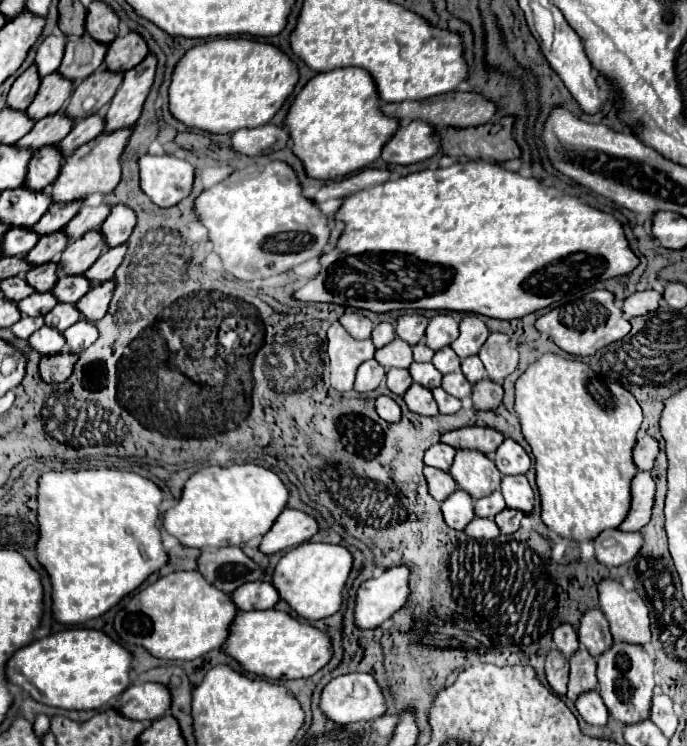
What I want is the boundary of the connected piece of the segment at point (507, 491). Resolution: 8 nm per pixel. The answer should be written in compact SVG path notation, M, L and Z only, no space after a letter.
M502 476L500 488L506 506L514 510L522 510L526 516L534 510L534 492L526 480L526 476Z

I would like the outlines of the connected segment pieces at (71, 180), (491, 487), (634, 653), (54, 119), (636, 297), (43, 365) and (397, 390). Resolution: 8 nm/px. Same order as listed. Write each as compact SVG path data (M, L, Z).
M122 128L118 132L110 134L100 134L92 142L80 146L74 156L66 160L66 164L60 168L60 174L56 182L52 184L52 200L66 204L66 202L76 202L76 200L86 200L90 194L110 194L116 184L120 182L120 156L124 152L124 146L128 144L132 128Z
M458 450L450 474L460 490L468 492L474 500L498 490L502 476L490 458L476 450Z
M614 642L608 652L598 658L598 690L606 708L622 724L636 724L650 716L652 688L654 688L654 658L640 644Z
M56 112L52 116L38 120L38 124L32 126L32 132L28 132L28 136L22 136L14 146L16 148L32 148L34 152L44 146L54 146L72 130L72 126L74 126L72 118Z
M640 290L640 292L634 292L634 294L630 294L624 300L624 306L622 306L624 318L630 320L634 316L644 316L648 312L654 312L660 306L660 300L662 300L662 296L656 290Z
M56 354L56 356L44 356L40 360L40 378L46 384L58 384L70 378L74 362L78 360L76 354Z
M392 368L388 370L386 374L386 382L388 382L388 388L390 392L402 396L410 386L412 386L412 378L410 378L410 372L408 370L400 370L400 368Z

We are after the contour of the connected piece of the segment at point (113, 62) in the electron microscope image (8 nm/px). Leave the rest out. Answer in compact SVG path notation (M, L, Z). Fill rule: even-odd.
M130 32L126 36L118 36L112 44L108 44L104 66L110 72L124 74L126 70L138 66L148 54L148 46L140 34Z

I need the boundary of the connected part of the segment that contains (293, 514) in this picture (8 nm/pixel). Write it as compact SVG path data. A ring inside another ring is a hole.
M284 510L274 526L262 536L258 550L266 556L272 556L280 550L294 548L306 540L310 540L318 532L318 524L312 516L300 510Z

